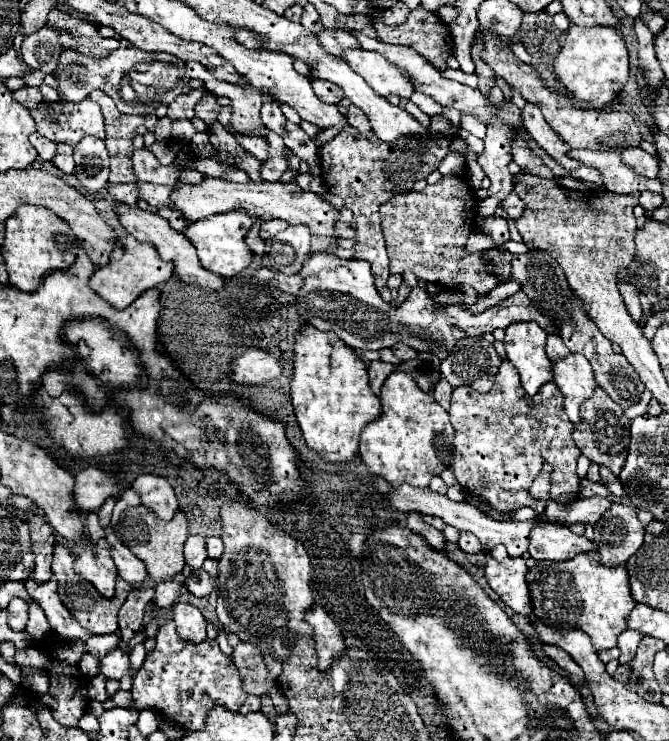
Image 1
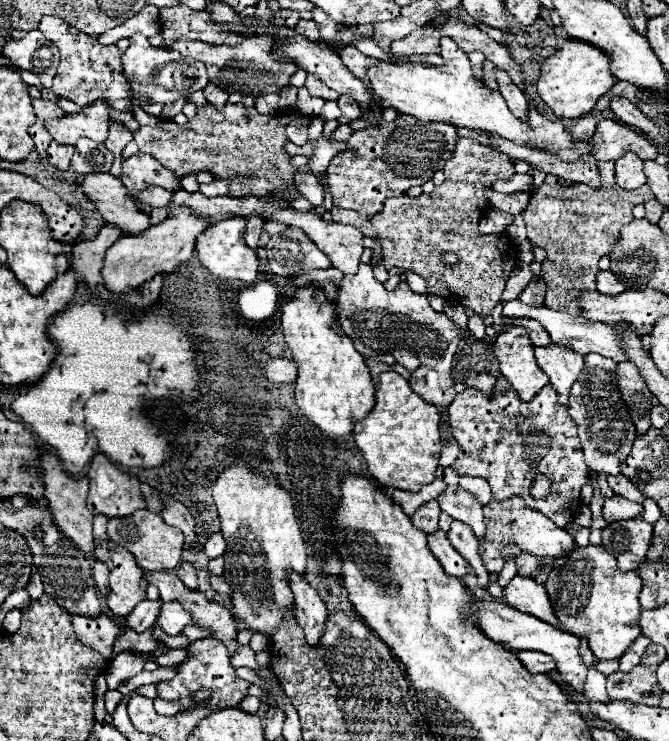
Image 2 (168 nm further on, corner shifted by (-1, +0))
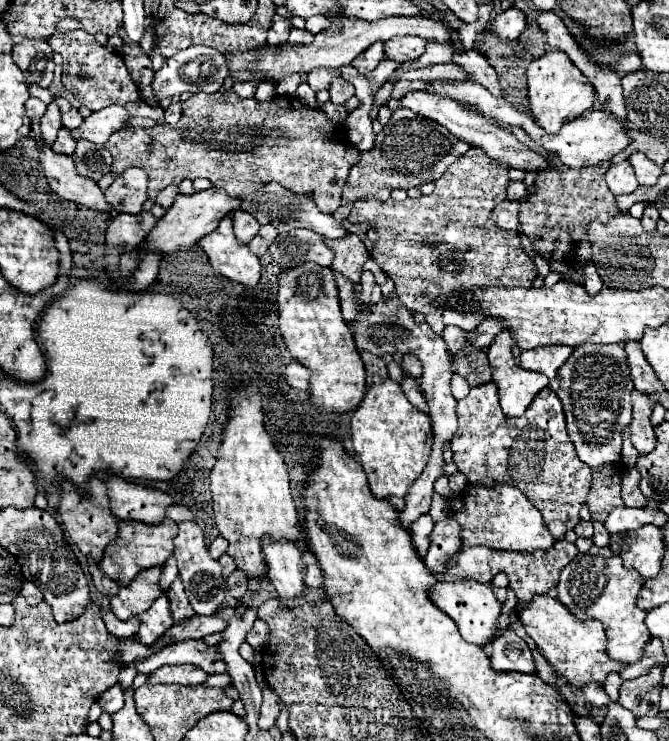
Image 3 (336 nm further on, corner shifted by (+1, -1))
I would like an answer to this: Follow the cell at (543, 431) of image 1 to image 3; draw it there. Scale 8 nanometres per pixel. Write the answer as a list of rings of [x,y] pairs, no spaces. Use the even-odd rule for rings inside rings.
[[[491,381],[473,387],[471,393],[457,403],[457,415],[459,429],[451,439],[453,461],[471,483],[483,487],[505,483],[521,489],[541,511],[555,539],[561,539],[579,523],[579,509],[591,487],[591,469],[579,461],[567,437],[563,405],[551,389],[545,387],[539,391],[525,415],[509,419],[501,411],[497,385]]]

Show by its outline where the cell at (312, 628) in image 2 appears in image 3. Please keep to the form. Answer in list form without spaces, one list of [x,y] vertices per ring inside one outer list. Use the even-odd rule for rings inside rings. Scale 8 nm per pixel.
[[[265,541],[265,561],[269,565],[271,583],[279,597],[287,603],[303,597],[307,589],[303,581],[305,565],[301,561],[301,555],[303,551],[295,543]]]

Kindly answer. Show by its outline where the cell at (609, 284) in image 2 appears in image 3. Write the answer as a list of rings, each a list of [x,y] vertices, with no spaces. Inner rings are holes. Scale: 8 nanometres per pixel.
[[[591,261],[585,265],[583,277],[585,277],[585,283],[583,283],[583,285],[585,285],[587,293],[597,295],[597,293],[603,289],[603,281],[601,281],[601,277],[599,277],[599,273],[597,273],[597,267],[595,267]]]

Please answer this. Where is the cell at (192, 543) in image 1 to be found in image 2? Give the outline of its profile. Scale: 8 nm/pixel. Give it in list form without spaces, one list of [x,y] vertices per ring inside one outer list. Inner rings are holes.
[[[181,562],[179,568],[177,568],[177,576],[179,576],[179,580],[181,580],[189,590],[197,590],[197,574],[195,574],[193,564]]]

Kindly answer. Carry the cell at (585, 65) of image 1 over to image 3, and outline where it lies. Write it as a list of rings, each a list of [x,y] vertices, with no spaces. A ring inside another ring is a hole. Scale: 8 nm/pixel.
[[[549,51],[543,57],[535,59],[527,67],[527,87],[529,87],[529,105],[533,117],[547,133],[557,133],[563,123],[581,117],[593,107],[595,89],[589,79],[571,63],[567,53]]]

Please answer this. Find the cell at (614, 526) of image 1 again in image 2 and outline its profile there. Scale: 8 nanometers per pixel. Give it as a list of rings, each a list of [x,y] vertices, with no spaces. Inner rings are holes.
[[[641,516],[613,522],[603,530],[603,546],[611,552],[623,572],[639,570],[651,546],[653,526]]]

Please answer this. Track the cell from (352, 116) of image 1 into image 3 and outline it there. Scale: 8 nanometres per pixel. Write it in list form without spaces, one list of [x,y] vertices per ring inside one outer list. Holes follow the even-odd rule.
[[[337,77],[337,79],[333,81],[329,93],[331,93],[331,101],[333,101],[335,105],[345,105],[351,97],[355,97],[355,87],[353,87],[351,83],[343,81],[341,77]]]

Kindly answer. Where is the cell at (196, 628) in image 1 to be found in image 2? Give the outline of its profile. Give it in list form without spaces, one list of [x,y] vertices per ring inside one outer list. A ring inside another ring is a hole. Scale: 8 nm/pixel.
[[[175,600],[163,602],[163,610],[159,610],[159,620],[155,622],[165,634],[175,636],[191,622],[191,614],[183,610],[183,606]]]

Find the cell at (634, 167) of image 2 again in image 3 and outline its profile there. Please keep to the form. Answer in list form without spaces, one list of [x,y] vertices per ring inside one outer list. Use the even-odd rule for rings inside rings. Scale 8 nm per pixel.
[[[629,161],[613,163],[607,171],[607,185],[609,185],[613,195],[633,193],[639,187],[639,183],[637,183],[637,177],[635,177],[631,163]]]

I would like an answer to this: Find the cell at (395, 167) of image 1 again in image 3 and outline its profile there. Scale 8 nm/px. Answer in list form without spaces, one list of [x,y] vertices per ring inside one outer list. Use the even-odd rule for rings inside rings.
[[[399,107],[393,113],[393,119],[383,127],[381,135],[387,133],[387,145],[375,145],[371,151],[359,153],[359,161],[349,169],[347,181],[343,185],[343,199],[341,205],[349,205],[355,199],[389,199],[393,189],[411,189],[421,187],[423,183],[431,183],[439,179],[445,169],[457,161],[469,145],[457,141],[445,127],[411,113],[411,109]]]

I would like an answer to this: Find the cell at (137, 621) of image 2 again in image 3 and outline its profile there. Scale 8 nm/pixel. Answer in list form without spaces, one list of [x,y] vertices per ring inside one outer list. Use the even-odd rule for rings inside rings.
[[[103,611],[103,621],[107,625],[107,631],[111,635],[115,635],[115,637],[121,637],[121,639],[135,635],[139,631],[139,627],[141,627],[141,619],[139,617],[133,615],[127,621],[119,621],[111,611]]]

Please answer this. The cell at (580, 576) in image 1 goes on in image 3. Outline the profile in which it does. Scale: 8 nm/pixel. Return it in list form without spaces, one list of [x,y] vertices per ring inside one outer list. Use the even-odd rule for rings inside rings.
[[[593,545],[591,551],[579,553],[563,571],[557,583],[557,599],[579,619],[595,619],[603,623],[607,633],[607,655],[615,661],[635,663],[641,657],[645,641],[649,641],[649,629],[645,627],[645,611],[637,607],[637,593],[643,585],[643,577],[625,569],[621,557],[613,555],[607,547]]]

